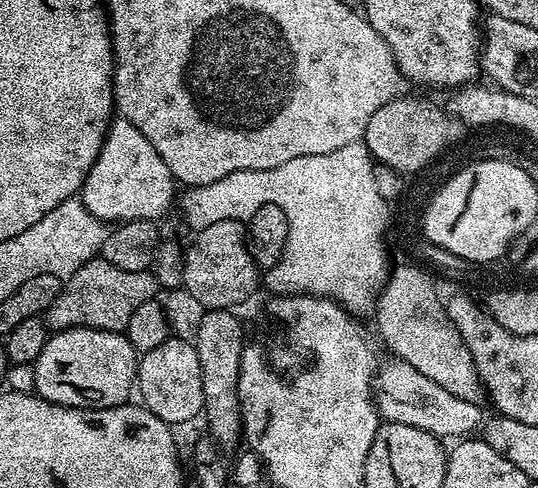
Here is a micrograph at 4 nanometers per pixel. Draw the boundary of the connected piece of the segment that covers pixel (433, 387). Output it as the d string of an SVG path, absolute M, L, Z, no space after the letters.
M396 358L388 359L377 373L377 407L380 417L392 424L417 426L417 430L425 430L440 438L467 438L471 432L484 423L483 408L473 402L465 402L465 398L456 398L449 394L437 382L425 378L418 370L413 370L409 362Z

